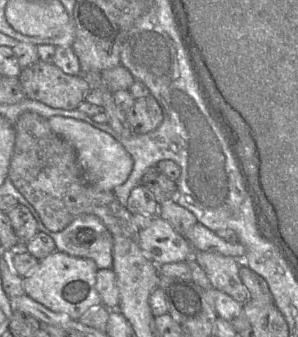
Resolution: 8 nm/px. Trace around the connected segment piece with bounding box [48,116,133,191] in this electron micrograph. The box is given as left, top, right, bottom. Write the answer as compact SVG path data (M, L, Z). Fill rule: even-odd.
M52 116L48 118L48 122L52 131L74 148L85 182L98 190L112 191L127 180L133 168L133 159L111 135L74 118Z

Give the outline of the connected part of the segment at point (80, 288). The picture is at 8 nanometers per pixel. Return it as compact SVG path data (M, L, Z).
M55 251L39 260L37 267L23 277L25 294L53 312L78 320L90 308L102 305L95 288L98 267L92 259L78 258Z

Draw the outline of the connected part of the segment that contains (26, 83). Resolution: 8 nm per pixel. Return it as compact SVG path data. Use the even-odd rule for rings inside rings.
M41 60L22 68L18 79L26 98L55 109L77 109L91 89L82 74L66 74L53 63Z

